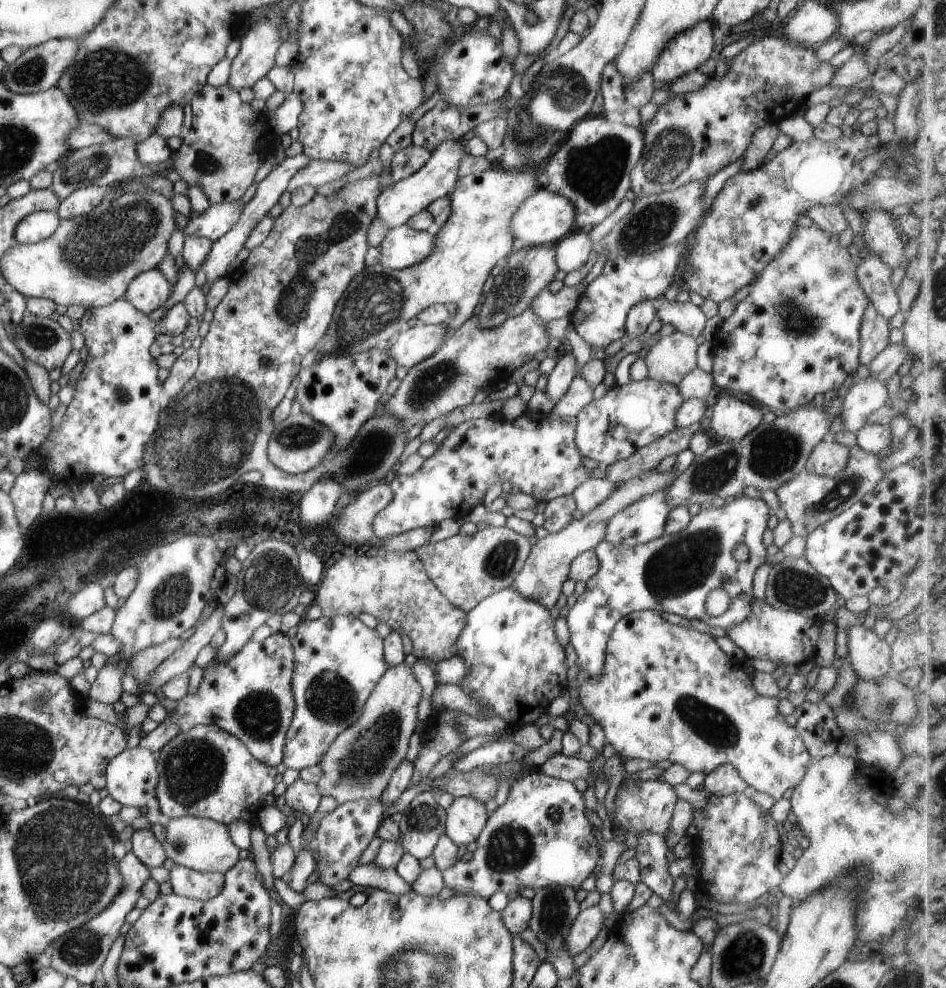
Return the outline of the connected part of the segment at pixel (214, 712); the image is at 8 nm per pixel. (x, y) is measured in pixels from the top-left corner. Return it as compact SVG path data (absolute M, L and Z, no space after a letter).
M274 630L261 642L248 641L237 654L230 656L225 664L217 664L217 666L213 664L215 664L214 660L204 665L203 678L197 690L175 701L175 708L167 712L167 715L183 729L193 728L196 725L214 725L239 739L257 762L275 768L282 762L284 738L294 710L291 692L293 650L289 638L280 631Z

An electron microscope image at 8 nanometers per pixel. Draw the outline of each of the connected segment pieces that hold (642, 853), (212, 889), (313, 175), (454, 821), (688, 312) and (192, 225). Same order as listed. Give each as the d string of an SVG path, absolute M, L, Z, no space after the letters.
M637 834L634 859L639 864L639 882L667 904L674 878L667 874L667 847L663 835Z
M179 864L169 868L168 880L173 894L199 901L217 896L224 884L224 876L220 873L190 870Z
M311 160L305 168L295 172L295 175L287 182L286 190L291 193L295 188L302 185L316 187L340 179L347 172L351 172L353 167L347 162Z
M455 797L446 810L444 835L458 846L474 842L487 820L484 804L467 797Z
M662 295L657 296L656 300L659 307L655 312L655 318L662 325L671 326L674 331L681 332L681 334L692 338L701 335L706 317L699 307L694 306L691 302L669 302Z
M238 201L209 204L197 216L185 218L185 226L181 232L184 238L197 236L213 243L237 222L243 206L243 202Z

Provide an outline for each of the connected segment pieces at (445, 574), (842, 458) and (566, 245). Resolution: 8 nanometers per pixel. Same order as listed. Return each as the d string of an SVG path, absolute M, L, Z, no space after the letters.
M486 526L474 534L455 534L446 540L425 543L413 550L433 585L462 612L468 612L487 596L510 587L524 566L531 542L527 536L503 527Z
M820 441L809 454L804 471L825 478L833 478L839 474L849 458L849 448L835 442Z
M588 229L574 230L570 234L565 235L554 248L558 270L569 273L579 269L589 258L591 246Z

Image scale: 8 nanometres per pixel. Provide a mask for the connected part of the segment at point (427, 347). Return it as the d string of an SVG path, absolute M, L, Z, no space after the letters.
M446 322L437 325L416 324L413 328L400 331L393 344L387 348L387 354L398 366L411 368L421 360L436 352L447 337Z

